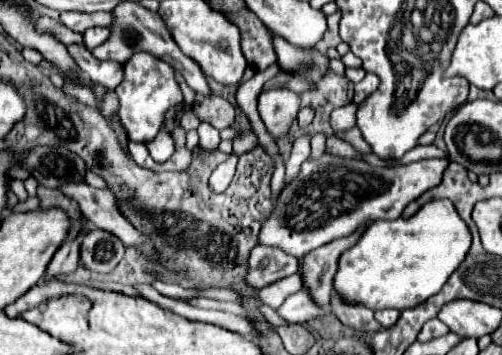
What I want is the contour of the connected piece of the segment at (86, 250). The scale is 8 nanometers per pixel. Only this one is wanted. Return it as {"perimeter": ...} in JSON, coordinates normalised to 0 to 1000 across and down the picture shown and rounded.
{"perimeter":[[[177,645],[161,685],[161,735],[173,758],[217,769],[245,730],[249,690],[225,656],[205,645]]]}

